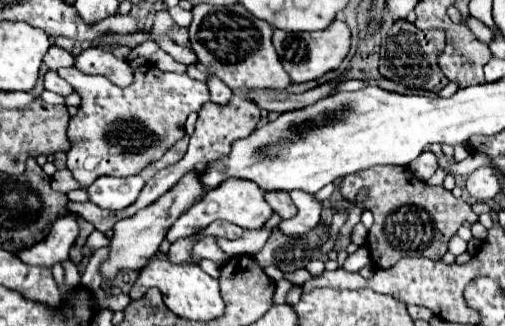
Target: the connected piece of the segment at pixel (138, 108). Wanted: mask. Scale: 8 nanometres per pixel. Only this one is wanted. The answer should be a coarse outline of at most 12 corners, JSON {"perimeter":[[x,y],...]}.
{"perimeter":[[61,68],[81,96],[67,168],[85,188],[131,176],[209,100],[187,74],[129,88]]}

